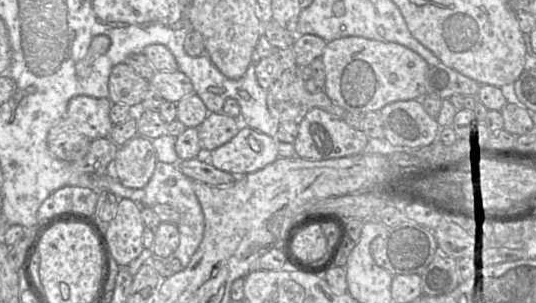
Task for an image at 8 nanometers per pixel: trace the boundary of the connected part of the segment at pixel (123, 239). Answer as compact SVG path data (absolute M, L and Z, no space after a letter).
M119 199L117 213L104 231L111 257L120 267L128 266L142 253L144 227L141 206L131 199Z

